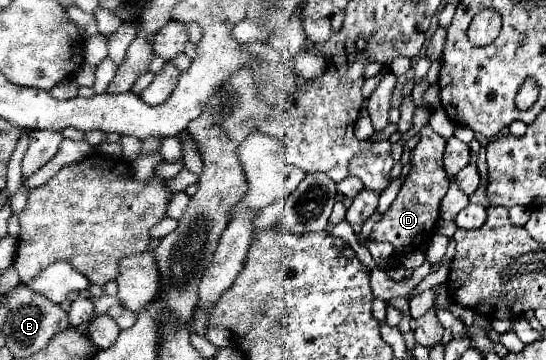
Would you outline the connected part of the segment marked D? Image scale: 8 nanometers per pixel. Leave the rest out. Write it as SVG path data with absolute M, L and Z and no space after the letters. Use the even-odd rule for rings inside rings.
M424 126L420 130L420 144L412 150L412 168L410 168L396 200L388 208L388 212L384 212L382 218L374 224L374 228L370 232L370 240L390 242L398 254L414 252L430 242L434 224L438 222L440 200L448 192L446 170L440 168L440 156L444 152L444 144L446 144L444 138L438 136L430 126Z

